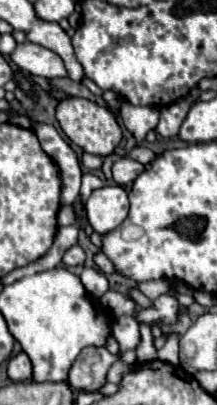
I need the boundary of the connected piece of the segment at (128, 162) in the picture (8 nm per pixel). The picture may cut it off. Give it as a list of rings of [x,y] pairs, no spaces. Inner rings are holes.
[[[122,157],[122,159],[118,159],[118,161],[114,163],[112,175],[114,175],[114,181],[116,181],[118,185],[126,185],[126,183],[134,181],[144,169],[146,169],[146,167],[144,167],[142,163],[138,163],[138,161],[130,159],[130,157]]]

